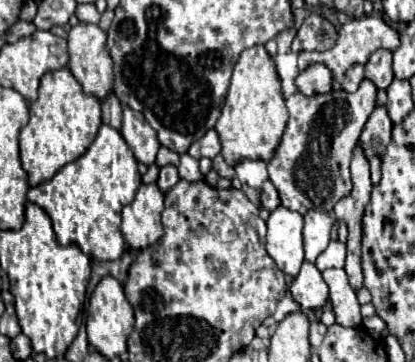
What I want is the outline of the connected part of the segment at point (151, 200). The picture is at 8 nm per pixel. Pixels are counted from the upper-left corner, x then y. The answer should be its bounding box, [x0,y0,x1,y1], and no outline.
[121,183,163,251]

